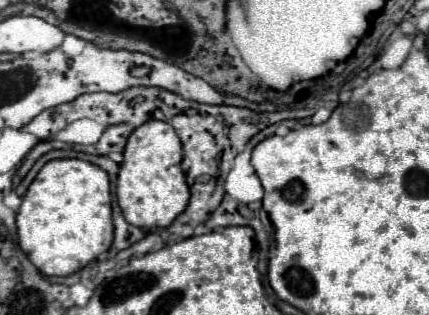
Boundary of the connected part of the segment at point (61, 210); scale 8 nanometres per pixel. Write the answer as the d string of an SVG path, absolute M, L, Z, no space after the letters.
M82 159L48 161L28 187L18 209L20 249L46 277L66 277L82 271L114 241L110 177L98 165Z

